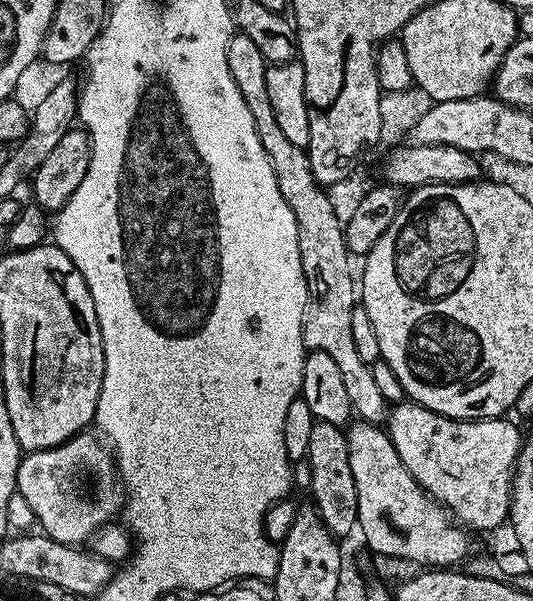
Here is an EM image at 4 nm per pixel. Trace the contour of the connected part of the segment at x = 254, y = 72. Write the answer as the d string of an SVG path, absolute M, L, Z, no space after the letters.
M233 32L226 47L226 63L230 67L230 75L234 75L234 83L238 83L238 91L242 91L242 99L246 99L246 107L250 107L250 115L254 115L254 127L258 131L258 139L262 139L262 151L266 151L270 167L274 167L278 191L282 191L282 199L286 199L290 211L294 211L294 219L298 223L298 251L308 288L308 306L304 309L305 350L326 351L326 355L330 355L330 359L334 359L336 366L342 370L353 414L359 420L380 425L387 418L390 405L382 399L382 391L378 391L372 367L358 356L354 348L350 315L358 307L358 285L354 277L352 281L352 265L348 262L350 254L344 238L342 217L336 214L331 199L324 194L327 193L325 186L314 179L306 150L298 147L298 143L290 143L278 127L274 106L270 104L270 94L266 91L269 64L264 60L262 51L258 51L250 40L250 35Z

